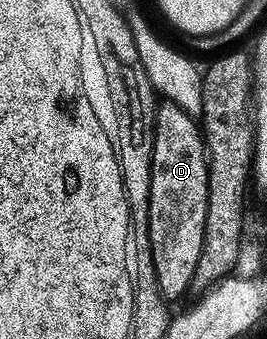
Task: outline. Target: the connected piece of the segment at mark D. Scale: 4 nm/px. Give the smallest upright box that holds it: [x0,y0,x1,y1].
[144,101,209,303]

